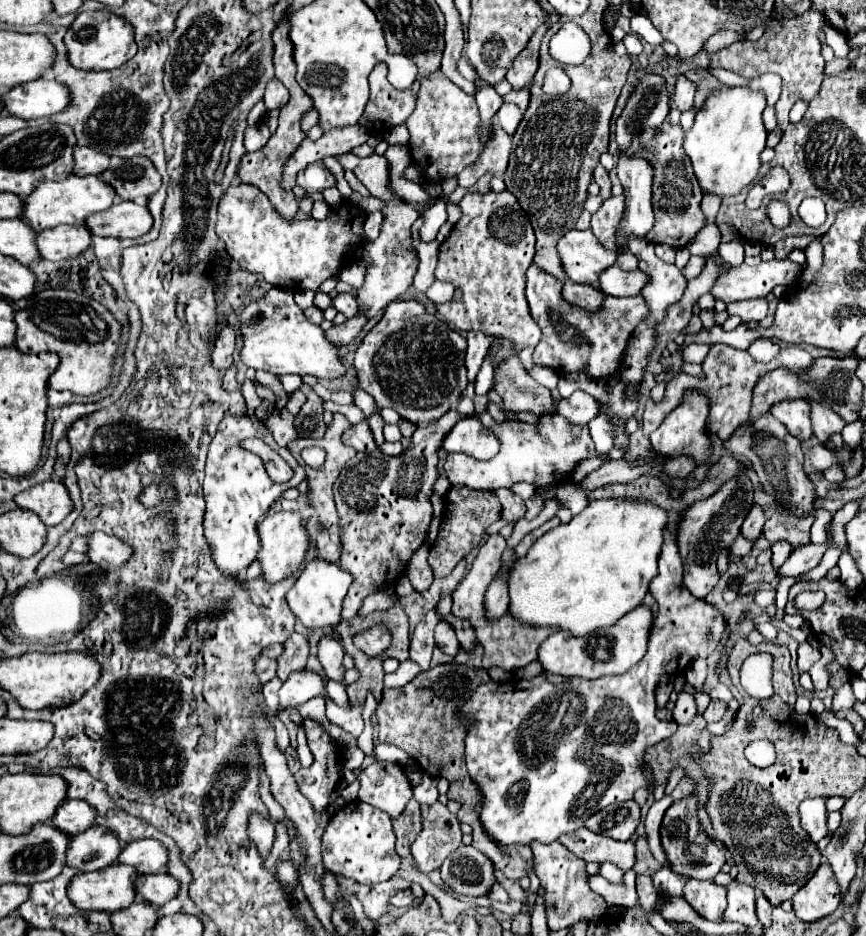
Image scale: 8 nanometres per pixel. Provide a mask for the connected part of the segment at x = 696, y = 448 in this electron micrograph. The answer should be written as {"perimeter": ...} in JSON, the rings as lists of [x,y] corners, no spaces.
{"perimeter":[[[686,393],[684,403],[674,409],[664,423],[650,435],[652,447],[658,455],[664,457],[680,457],[680,455],[688,455],[694,459],[696,467],[700,465],[708,465],[710,463],[710,455],[712,455],[712,439],[706,433],[706,415],[708,415],[708,401],[704,395],[698,393]]]}

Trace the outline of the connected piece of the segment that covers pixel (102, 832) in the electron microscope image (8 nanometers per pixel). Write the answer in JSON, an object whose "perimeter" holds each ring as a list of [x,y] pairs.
{"perimeter":[[[92,825],[84,833],[70,839],[66,851],[66,865],[82,873],[96,871],[112,865],[120,851],[120,841],[114,837],[114,833],[110,833],[110,829]]]}

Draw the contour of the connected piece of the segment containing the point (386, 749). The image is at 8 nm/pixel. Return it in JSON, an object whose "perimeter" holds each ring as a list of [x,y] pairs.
{"perimeter":[[[378,743],[375,746],[375,758],[366,757],[360,767],[360,771],[364,771],[366,767],[373,764],[375,761],[386,761],[405,765],[410,759],[410,756],[400,748],[387,743]]]}

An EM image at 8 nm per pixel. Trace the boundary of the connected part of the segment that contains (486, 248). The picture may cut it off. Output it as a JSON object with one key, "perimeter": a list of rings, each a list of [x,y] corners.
{"perimeter":[[[510,191],[502,193],[466,193],[462,201],[458,203],[462,209],[460,221],[454,225],[454,231],[450,237],[440,245],[438,265],[436,265],[436,277],[440,281],[450,281],[452,285],[462,289],[462,299],[458,303],[442,303],[436,305],[436,311],[440,317],[444,317],[454,329],[460,331],[482,331],[482,333],[496,333],[504,335],[506,339],[512,339],[516,351],[524,347],[534,347],[540,341],[540,329],[538,323],[530,317],[526,297],[524,297],[524,285],[526,285],[526,269],[532,263],[534,257],[534,231],[532,225],[518,205],[516,197],[510,195]]]}

